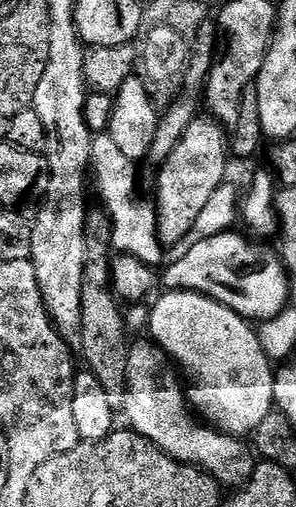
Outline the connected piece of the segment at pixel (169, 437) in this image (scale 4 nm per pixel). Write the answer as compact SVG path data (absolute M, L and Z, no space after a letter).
M135 342L128 357L124 400L126 399L126 411L130 414L129 426L176 461L201 467L218 480L223 488L241 488L256 466L256 455L251 444L245 438L225 435L218 428L203 422L192 410L183 380L176 374L166 352L153 342L145 342Z

